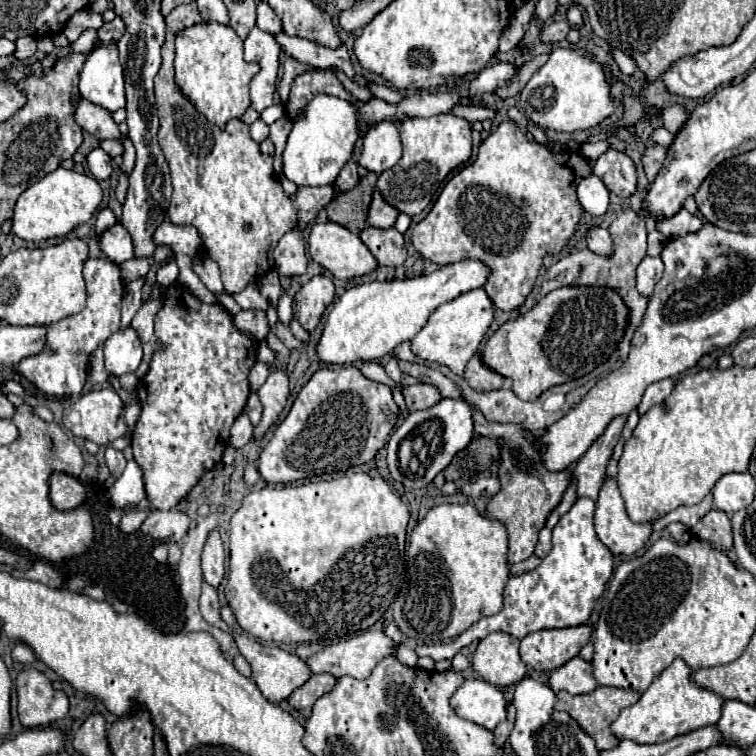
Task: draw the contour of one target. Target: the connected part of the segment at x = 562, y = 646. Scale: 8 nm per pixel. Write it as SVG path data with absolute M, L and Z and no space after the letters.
M591 625L529 633L521 639L521 661L535 671L553 671L579 655L589 639Z

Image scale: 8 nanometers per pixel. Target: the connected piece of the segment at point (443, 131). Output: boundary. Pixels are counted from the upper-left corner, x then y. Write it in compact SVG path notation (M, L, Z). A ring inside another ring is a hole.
M455 115L437 117L411 117L399 123L403 157L395 167L383 171L377 181L377 189L397 211L407 215L419 215L435 197L445 177L469 161L471 157L471 125Z

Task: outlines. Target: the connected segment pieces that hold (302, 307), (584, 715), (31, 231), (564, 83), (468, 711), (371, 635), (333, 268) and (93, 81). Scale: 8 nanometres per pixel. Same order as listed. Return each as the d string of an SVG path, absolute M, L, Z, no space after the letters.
M317 275L295 293L293 315L297 317L297 321L301 323L303 329L313 331L317 327L323 311L327 309L327 305L331 305L333 297L335 297L333 281L329 277Z
M597 687L593 693L587 695L569 695L567 691L559 691L557 693L559 701L555 705L557 711L567 711L579 725L583 731L587 731L591 737L595 737L597 741L597 749L605 751L605 749L613 749L619 745L619 739L611 733L611 723L617 719L617 715L621 713L621 709L631 707L633 703L639 701L639 693L637 691L629 691L629 689L617 689L617 687Z
M59 167L53 173L45 175L39 183L31 185L25 193L21 193L13 209L11 233L15 233L25 241L43 241L43 239L67 235L71 229L91 219L101 199L103 199L103 191L93 177L79 175L75 171L67 171Z
M577 45L557 47L551 51L549 61L537 69L523 87L519 107L535 125L567 133L595 129L603 119L615 113L615 101L603 63L591 51Z
M467 679L451 697L455 713L493 731L507 717L507 701L501 689L483 679Z
M367 629L367 631L351 637L349 641L341 641L341 643L323 647L319 653L311 655L305 663L307 663L307 667L311 669L313 675L329 673L335 679L339 679L343 675L349 675L349 677L355 677L355 679L367 679L371 675L371 671L375 669L377 661L383 659L385 655L393 655L393 653L395 653L395 645L393 645L393 641L383 631Z
M315 223L311 227L311 235L309 235L309 255L313 257L313 261L317 261L323 269L327 269L335 279L341 281L349 281L355 277L363 277L371 271L377 269L377 259L371 255L371 251L365 247L365 243L359 239L359 235L351 233L349 229L337 225L337 223Z
M115 43L89 53L87 63L81 71L79 91L83 99L89 99L91 103L101 105L109 111L125 107L123 67L117 59Z

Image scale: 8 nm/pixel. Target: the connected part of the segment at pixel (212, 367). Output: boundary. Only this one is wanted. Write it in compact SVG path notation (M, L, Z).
M175 283L175 285L167 287L167 291L163 293L163 307L161 307L161 311L159 311L157 317L155 317L155 335L157 335L157 339L165 345L165 349L159 349L157 353L153 353L149 371L147 371L147 375L143 377L143 381L139 381L139 385L137 385L137 397L139 397L139 403L141 403L141 417L139 417L139 421L137 421L137 425L135 425L133 433L131 433L131 447L133 447L135 461L137 461L139 467L143 469L145 493L147 493L147 501L151 503L151 507L153 507L153 509L173 509L173 507L197 485L197 481L221 461L221 455L223 455L223 451L225 451L227 445L229 445L229 441L227 441L227 439L229 439L229 429L231 429L233 421L243 413L243 407L245 407L247 397L249 397L249 391L251 391L251 387L249 387L249 371L251 371L251 367L257 363L257 357L255 357L255 355L257 355L257 345L259 345L259 343L257 343L251 335L247 335L245 331L237 329L235 323L233 323L233 315L227 313L219 303L207 305L207 303L199 301L199 299L197 299L187 287L183 287L181 283Z

